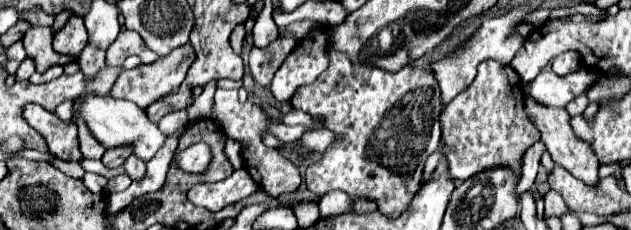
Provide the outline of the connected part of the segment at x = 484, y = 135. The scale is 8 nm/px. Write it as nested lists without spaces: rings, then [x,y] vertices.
[[[487,60],[481,62],[479,72],[473,80],[471,86],[467,86],[461,94],[457,94],[449,104],[443,106],[441,116],[441,152],[449,160],[449,174],[455,180],[465,180],[489,166],[513,166],[513,170],[521,170],[521,158],[525,150],[539,140],[539,130],[533,126],[533,122],[527,118],[523,110],[523,88],[521,88],[521,78],[515,74],[511,66],[503,66],[499,62]]]

